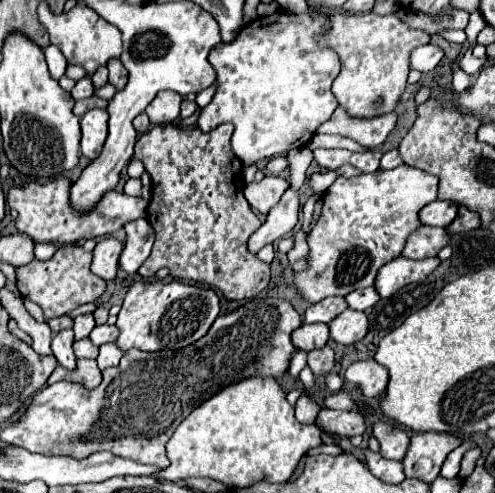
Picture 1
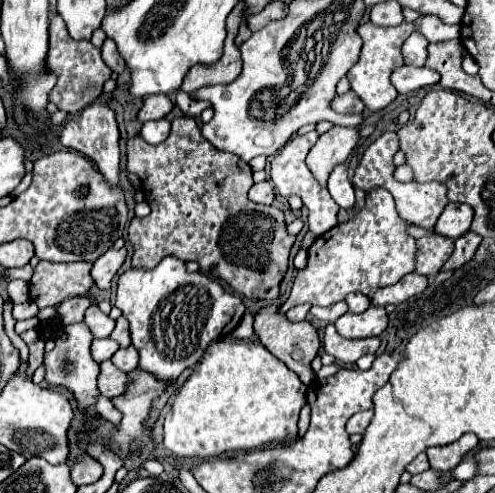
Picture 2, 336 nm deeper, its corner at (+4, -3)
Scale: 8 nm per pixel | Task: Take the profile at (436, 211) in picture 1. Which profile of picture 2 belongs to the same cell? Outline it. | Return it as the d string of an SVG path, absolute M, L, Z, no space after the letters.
M449 203L445 207L445 211L441 213L435 231L439 235L457 239L461 235L465 235L471 227L471 219L473 219L473 211L467 205L459 205L459 203Z

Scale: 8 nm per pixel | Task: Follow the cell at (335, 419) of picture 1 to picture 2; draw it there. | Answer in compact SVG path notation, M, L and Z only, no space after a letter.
M373 409L357 413L355 417L351 417L351 419L347 421L347 433L363 433L365 427L369 425L371 417L373 417Z

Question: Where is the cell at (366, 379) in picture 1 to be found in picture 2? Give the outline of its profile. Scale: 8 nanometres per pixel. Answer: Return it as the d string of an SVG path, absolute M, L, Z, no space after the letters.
M329 323L325 327L325 337L323 337L323 349L325 353L333 355L337 361L353 365L359 357L367 353L375 353L379 349L379 339L377 337L367 337L367 339L345 339L335 331L335 325Z

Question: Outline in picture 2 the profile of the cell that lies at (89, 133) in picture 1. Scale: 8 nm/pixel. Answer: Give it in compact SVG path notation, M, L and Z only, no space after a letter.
M91 103L83 111L73 115L71 119L67 119L61 133L59 133L59 141L63 147L75 149L75 151L87 155L111 185L115 185L115 187L119 185L119 159L121 159L119 129L117 129L115 113L107 105Z

